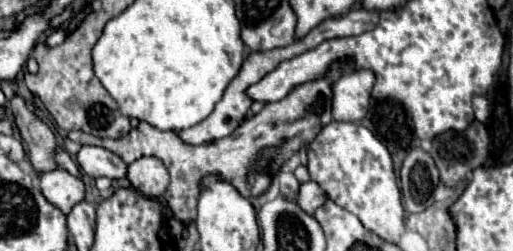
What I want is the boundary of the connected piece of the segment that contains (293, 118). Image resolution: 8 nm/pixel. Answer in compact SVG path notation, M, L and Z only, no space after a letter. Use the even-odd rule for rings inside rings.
M338 60L334 62L322 78L298 84L290 94L278 102L264 104L264 108L244 120L230 136L214 142L204 142L204 144L186 144L182 138L178 138L178 132L174 130L158 130L150 126L148 122L140 122L134 134L134 144L130 144L130 136L126 140L110 140L110 138L96 138L92 134L74 130L68 134L78 144L94 144L102 146L106 150L116 152L124 162L132 162L142 156L158 156L164 166L170 172L170 186L164 194L170 210L174 216L182 222L188 224L196 216L196 200L198 200L198 190L200 190L200 180L206 174L220 174L224 180L228 180L238 192L246 198L260 196L272 182L272 176L280 166L294 154L298 152L304 144L312 142L316 134L332 120L332 84L344 74L344 70L350 66L350 60Z

